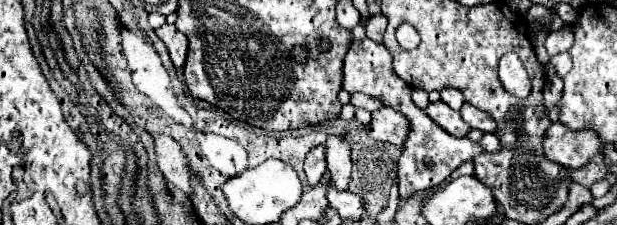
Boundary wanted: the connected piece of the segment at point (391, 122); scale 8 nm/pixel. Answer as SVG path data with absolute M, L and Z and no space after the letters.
M381 107L379 111L375 111L369 125L373 125L367 129L367 131L373 131L373 133L367 133L369 137L377 141L399 145L399 147L405 143L405 137L409 131L407 119L401 113L391 111L389 107Z

